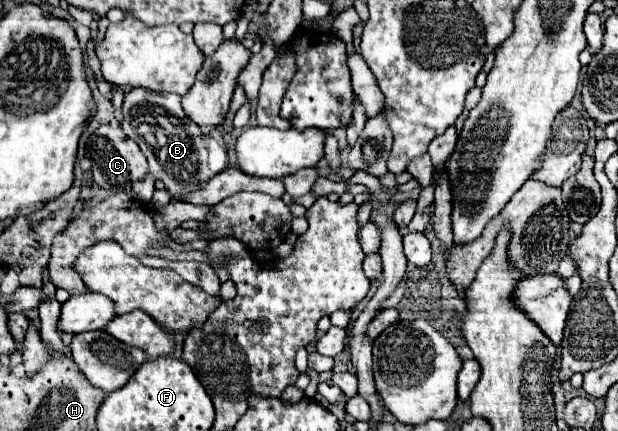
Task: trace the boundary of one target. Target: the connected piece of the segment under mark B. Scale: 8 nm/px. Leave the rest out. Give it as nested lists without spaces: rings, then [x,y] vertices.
[[[131,89],[123,99],[121,113],[121,127],[125,135],[139,145],[149,161],[147,177],[139,181],[139,189],[133,189],[137,201],[147,203],[151,199],[155,179],[161,179],[171,195],[185,195],[195,191],[205,179],[211,179],[229,167],[221,131],[213,129],[211,135],[201,135],[201,129],[183,113],[177,95],[155,93],[149,89]]]

